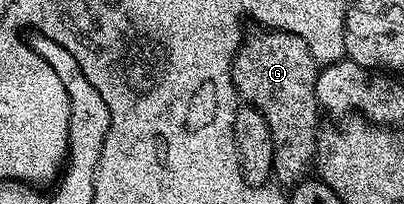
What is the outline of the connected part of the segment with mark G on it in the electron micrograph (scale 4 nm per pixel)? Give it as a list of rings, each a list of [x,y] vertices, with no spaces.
[[[256,31],[260,32],[254,33],[253,36],[245,35],[240,41],[240,48],[236,51],[236,57],[232,59],[232,81],[239,99],[245,105],[257,108],[262,114],[262,118],[266,118],[266,126],[270,126],[272,176],[275,179],[280,179],[281,185],[295,186],[309,175],[316,155],[316,137],[318,135],[316,74],[318,61],[314,58],[310,46],[306,46],[306,42],[302,42],[302,38],[298,38],[293,32]]]

